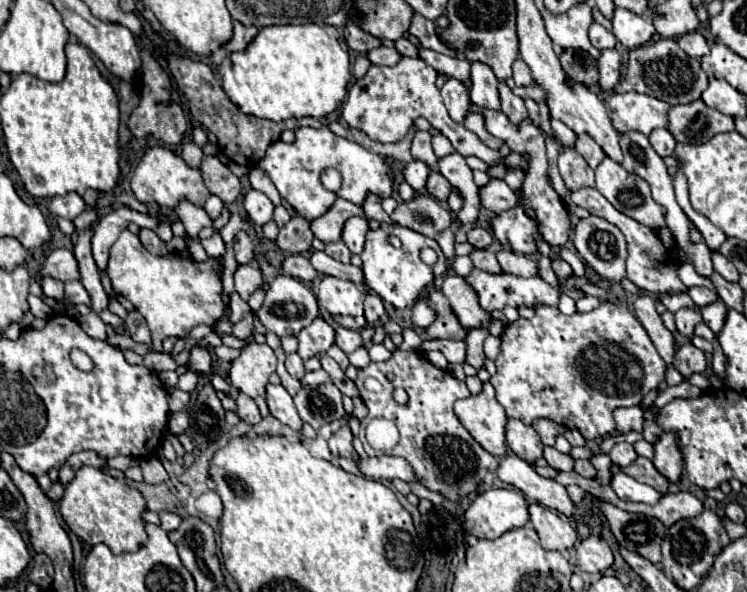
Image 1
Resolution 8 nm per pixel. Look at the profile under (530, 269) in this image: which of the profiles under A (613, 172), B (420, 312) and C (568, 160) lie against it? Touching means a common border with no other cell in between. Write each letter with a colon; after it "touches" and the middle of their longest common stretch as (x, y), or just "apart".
A: apart
B: apart
C: apart

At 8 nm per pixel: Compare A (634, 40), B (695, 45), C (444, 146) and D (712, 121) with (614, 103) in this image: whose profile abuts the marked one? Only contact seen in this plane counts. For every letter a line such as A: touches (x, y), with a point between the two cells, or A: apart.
A: apart
B: apart
C: apart
D: touches (667, 116)

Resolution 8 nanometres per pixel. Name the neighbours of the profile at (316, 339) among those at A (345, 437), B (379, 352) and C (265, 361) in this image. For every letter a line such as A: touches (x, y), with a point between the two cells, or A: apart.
A: apart
B: apart
C: apart

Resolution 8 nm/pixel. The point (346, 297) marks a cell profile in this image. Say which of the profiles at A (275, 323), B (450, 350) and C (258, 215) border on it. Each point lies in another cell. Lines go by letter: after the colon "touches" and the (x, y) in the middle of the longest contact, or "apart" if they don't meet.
A: touches (317, 300)
B: apart
C: apart

